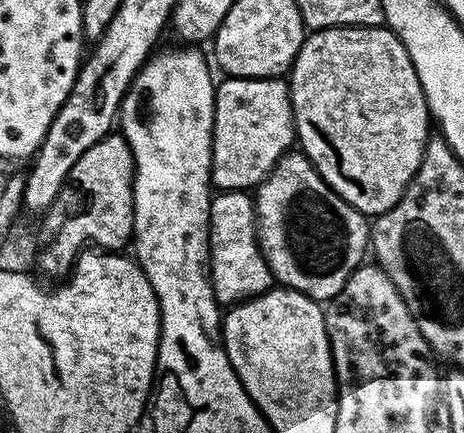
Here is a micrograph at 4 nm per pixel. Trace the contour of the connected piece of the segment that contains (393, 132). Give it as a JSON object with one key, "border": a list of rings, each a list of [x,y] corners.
{"border":[[[387,25],[335,26],[309,33],[292,62],[288,92],[292,95],[295,141],[328,187],[365,216],[392,210],[424,163],[424,143],[430,137],[428,101],[396,33]]]}

